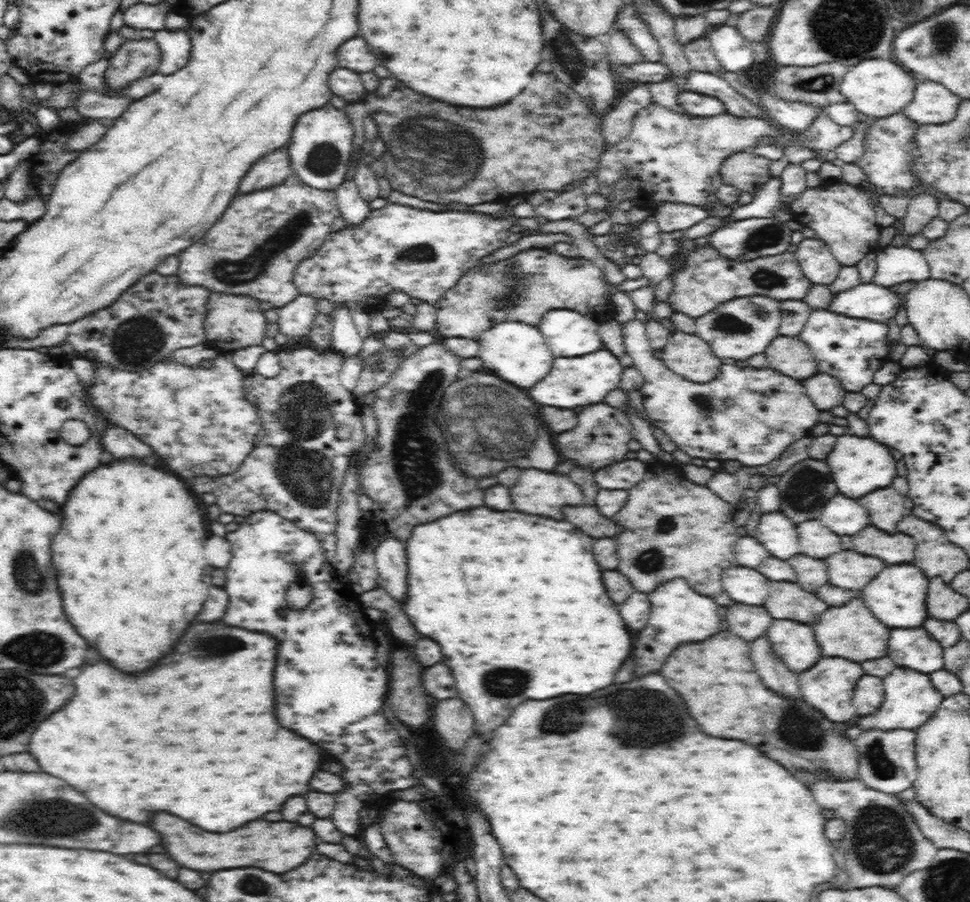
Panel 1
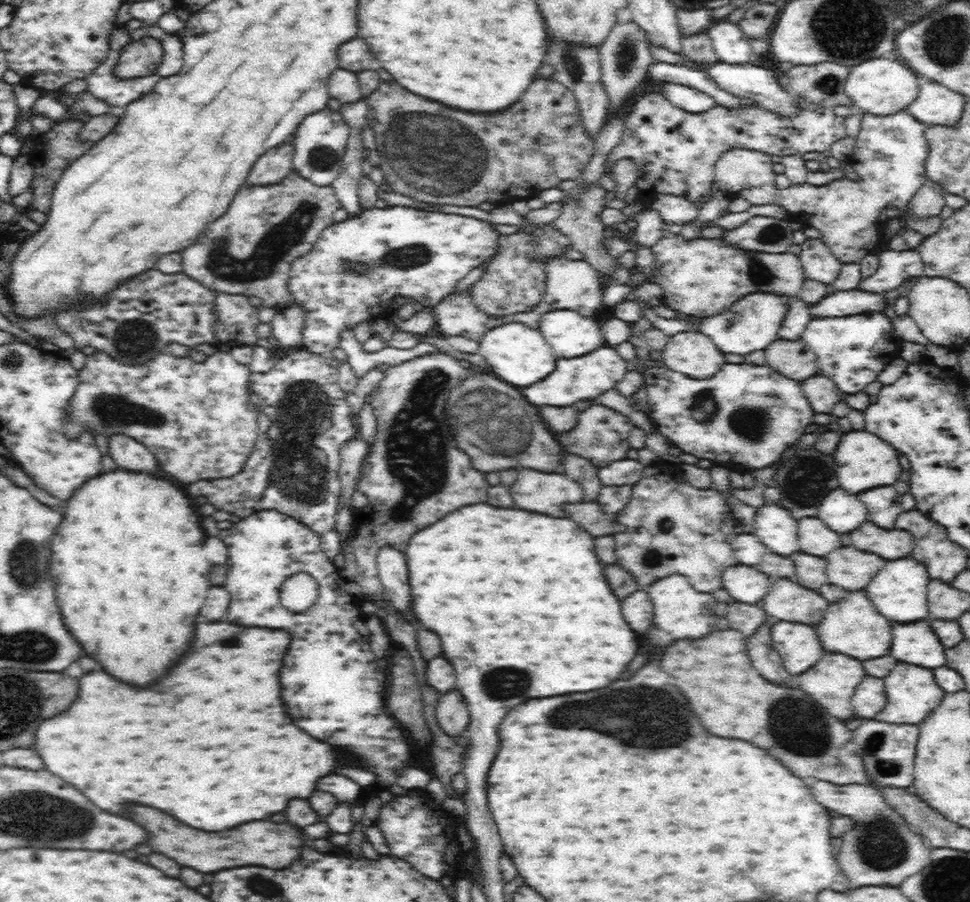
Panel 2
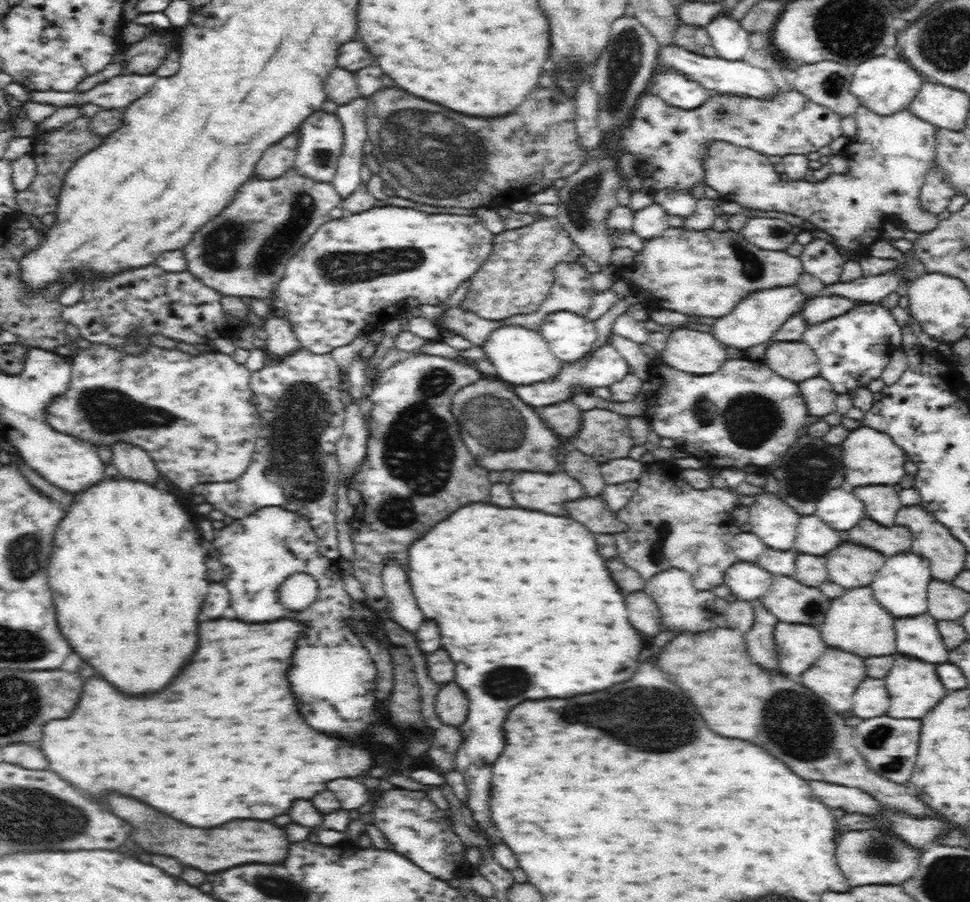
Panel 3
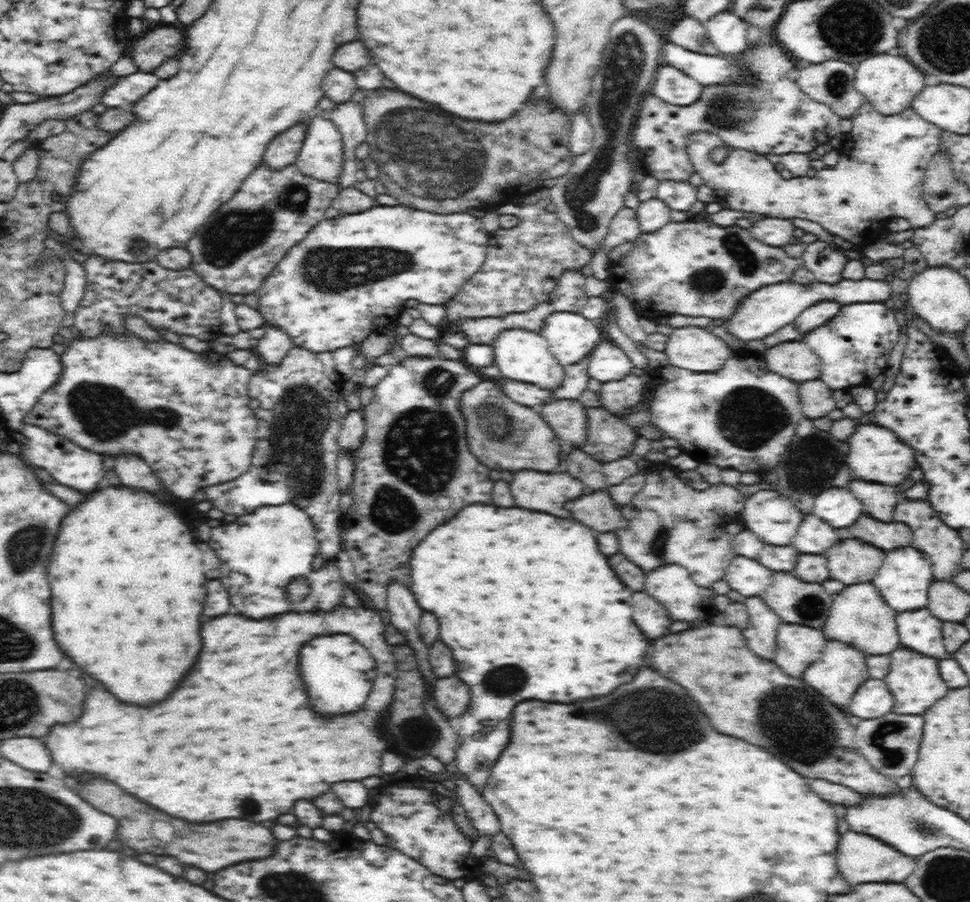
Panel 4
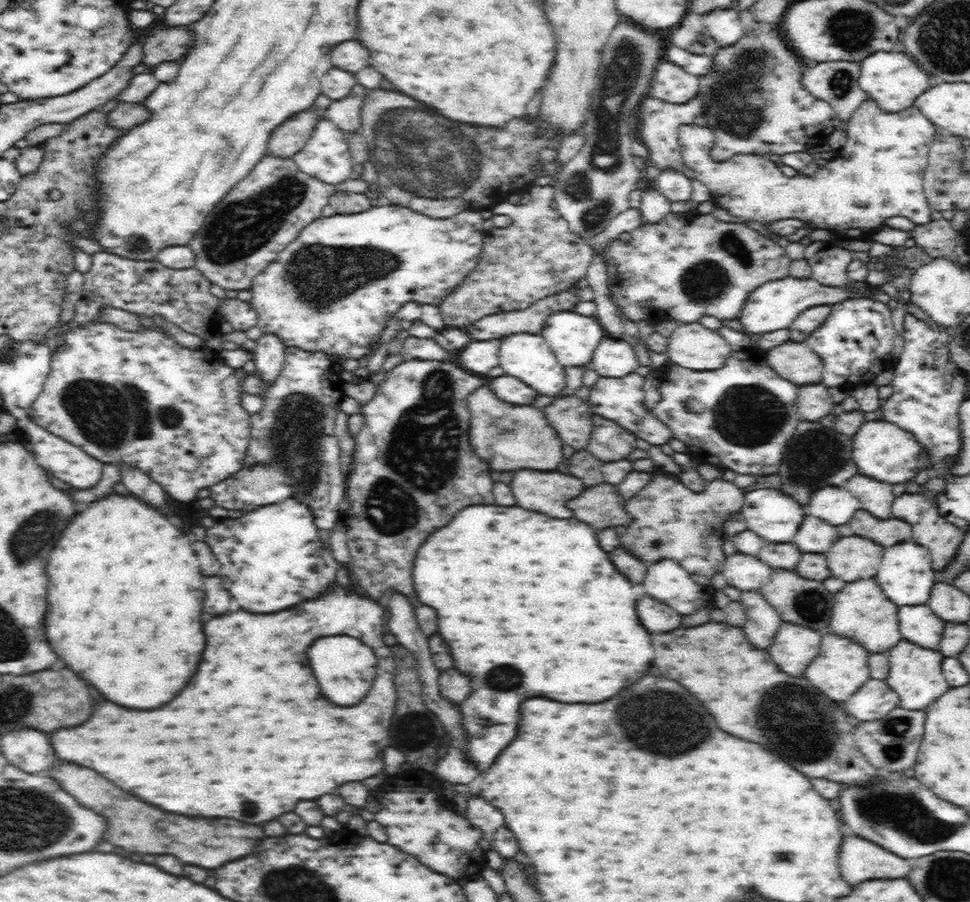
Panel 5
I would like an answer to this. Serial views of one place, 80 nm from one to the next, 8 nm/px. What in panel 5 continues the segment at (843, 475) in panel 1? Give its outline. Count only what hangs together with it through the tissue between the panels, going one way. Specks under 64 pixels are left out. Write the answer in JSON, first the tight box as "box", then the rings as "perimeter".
{"box":[852,420,925,484],"perimeter":[[[884,420],[864,421],[858,432],[852,436],[852,442],[854,442],[852,458],[860,474],[866,474],[880,482],[888,482],[888,484],[910,482],[925,466],[921,448],[912,434],[907,434],[904,430],[900,430],[900,427]]]}

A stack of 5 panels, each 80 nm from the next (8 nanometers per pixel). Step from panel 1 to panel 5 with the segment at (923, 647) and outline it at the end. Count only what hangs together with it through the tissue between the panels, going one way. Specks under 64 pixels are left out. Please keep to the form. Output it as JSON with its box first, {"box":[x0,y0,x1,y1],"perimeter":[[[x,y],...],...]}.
{"box":[899,604,946,650],"perimeter":[[[926,604],[920,608],[899,607],[899,628],[902,638],[930,648],[938,650],[946,622],[942,621]]]}

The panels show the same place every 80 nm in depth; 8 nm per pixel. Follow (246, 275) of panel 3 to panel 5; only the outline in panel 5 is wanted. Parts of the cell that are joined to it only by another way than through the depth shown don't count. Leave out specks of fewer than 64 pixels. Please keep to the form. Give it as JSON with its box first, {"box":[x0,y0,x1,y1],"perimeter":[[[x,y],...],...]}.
{"box":[188,153,335,290],"perimeter":[[[267,153],[246,178],[236,183],[224,196],[212,216],[208,216],[202,230],[196,234],[198,238],[188,242],[196,259],[194,268],[210,283],[218,284],[224,290],[249,290],[264,269],[278,259],[279,252],[300,236],[304,227],[323,218],[323,208],[330,204],[331,196],[335,193],[334,184],[326,184],[303,174],[292,158],[282,160]]]}

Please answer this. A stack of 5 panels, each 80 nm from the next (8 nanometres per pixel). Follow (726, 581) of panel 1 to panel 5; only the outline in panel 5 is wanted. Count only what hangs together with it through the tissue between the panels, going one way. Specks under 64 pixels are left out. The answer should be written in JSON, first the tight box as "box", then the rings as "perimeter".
{"box":[722,553,772,591],"perimeter":[[[734,553],[728,555],[726,562],[723,564],[722,574],[725,576],[730,586],[735,586],[741,591],[759,591],[762,584],[768,582],[772,567],[762,562],[756,556],[746,556],[744,553]]]}

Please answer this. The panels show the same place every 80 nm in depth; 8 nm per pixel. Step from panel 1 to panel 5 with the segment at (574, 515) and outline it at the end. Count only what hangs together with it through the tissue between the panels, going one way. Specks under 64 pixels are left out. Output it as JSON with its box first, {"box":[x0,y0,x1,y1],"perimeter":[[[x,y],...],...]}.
{"box":[568,482,630,528],"perimeter":[[[606,482],[586,488],[576,500],[568,502],[568,508],[578,520],[592,528],[624,526],[630,520],[628,512],[624,512],[624,499],[620,498],[612,484]]]}

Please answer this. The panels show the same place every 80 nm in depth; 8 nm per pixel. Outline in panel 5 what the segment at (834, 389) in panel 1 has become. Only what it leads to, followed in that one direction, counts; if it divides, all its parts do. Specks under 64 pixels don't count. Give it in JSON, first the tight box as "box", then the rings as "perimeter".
{"box":[796,383,835,422],"perimeter":[[[823,383],[799,386],[796,401],[797,411],[802,421],[816,422],[825,418],[835,406],[826,385]]]}

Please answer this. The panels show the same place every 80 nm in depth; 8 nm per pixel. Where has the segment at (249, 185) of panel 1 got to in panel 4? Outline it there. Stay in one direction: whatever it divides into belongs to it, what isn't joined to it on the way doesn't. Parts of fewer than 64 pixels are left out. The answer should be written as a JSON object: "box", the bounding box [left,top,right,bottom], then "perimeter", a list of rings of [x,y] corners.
{"box":[262,120,307,171],"perimeter":[[[307,120],[295,124],[294,127],[276,136],[271,144],[268,144],[267,152],[263,155],[262,165],[274,171],[282,171],[295,163],[301,146],[305,140],[305,128]]]}

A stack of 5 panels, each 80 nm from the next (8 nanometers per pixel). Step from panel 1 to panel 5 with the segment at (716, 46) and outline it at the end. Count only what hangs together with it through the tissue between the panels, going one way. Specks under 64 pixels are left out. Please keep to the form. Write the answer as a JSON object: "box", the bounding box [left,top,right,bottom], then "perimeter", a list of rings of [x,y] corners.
{"box":[703,7,746,47],"perimeter":[[[736,7],[717,8],[703,14],[703,23],[716,46],[727,47],[739,41],[746,33],[740,23]]]}

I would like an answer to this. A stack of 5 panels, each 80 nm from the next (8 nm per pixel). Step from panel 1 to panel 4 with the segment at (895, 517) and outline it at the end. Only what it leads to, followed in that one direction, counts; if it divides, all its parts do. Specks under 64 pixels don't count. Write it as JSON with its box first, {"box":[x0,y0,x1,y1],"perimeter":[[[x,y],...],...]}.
{"box":[850,480,898,522],"perimeter":[[[852,480],[850,482],[852,494],[864,504],[866,514],[870,514],[876,520],[892,522],[892,512],[898,502],[898,494],[894,486],[886,484],[864,484],[864,480]]]}

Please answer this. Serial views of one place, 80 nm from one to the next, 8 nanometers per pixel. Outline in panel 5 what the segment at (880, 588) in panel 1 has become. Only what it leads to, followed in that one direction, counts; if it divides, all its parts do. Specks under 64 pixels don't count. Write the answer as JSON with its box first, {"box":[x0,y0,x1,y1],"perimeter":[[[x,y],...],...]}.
{"box":[876,540,935,606],"perimeter":[[[910,540],[910,542],[904,541],[902,544],[896,544],[884,550],[884,558],[876,574],[876,580],[889,602],[895,606],[918,606],[918,604],[928,602],[930,591],[935,583],[934,573],[928,549]]]}

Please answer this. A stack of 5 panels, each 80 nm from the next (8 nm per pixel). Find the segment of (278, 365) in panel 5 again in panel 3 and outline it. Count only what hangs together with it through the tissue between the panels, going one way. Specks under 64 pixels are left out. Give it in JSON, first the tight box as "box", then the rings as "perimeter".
{"box":[262,316,301,357],"perimeter":[[[269,316],[262,326],[268,334],[263,350],[272,356],[284,357],[301,348],[291,324],[283,318]]]}

